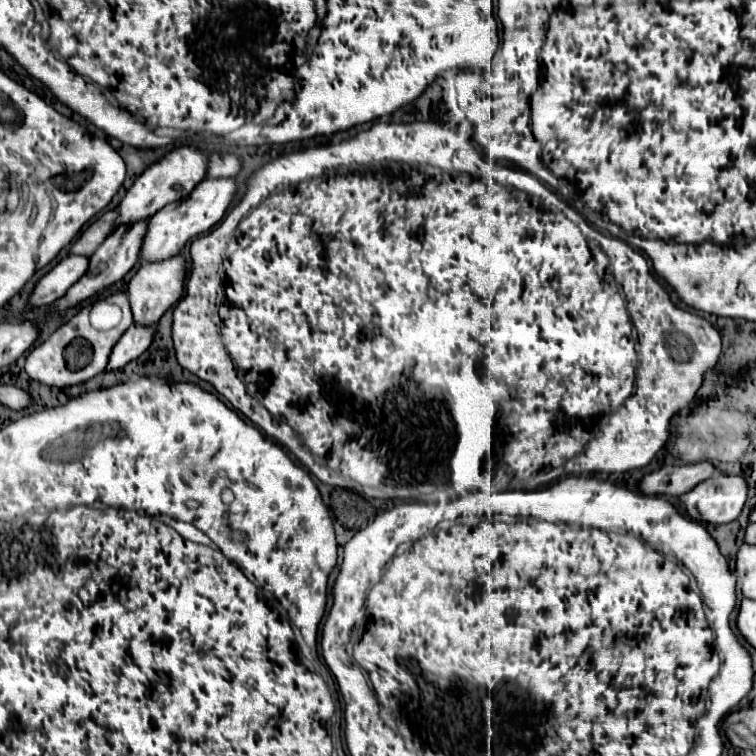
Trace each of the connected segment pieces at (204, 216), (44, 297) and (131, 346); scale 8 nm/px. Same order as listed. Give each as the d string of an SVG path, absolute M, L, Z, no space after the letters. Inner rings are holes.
M224 178L224 180L202 180L186 198L168 204L160 212L156 212L148 220L146 234L142 238L142 248L140 248L140 264L150 264L150 262L162 262L172 256L178 256L180 250L186 246L188 240L208 232L212 226L216 226L222 216L226 214L232 196L236 192L234 178Z
M70 254L60 260L46 276L42 276L28 300L28 308L40 308L52 304L54 300L62 298L66 290L80 280L80 276L88 270L88 258Z
M130 326L128 332L112 348L110 362L108 362L108 368L106 370L108 372L114 372L114 370L124 368L128 362L136 360L150 346L152 336L154 336L154 326L148 326L148 328Z

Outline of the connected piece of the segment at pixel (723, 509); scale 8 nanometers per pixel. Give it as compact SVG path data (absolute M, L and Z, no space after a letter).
M714 474L710 480L704 480L690 492L682 494L680 504L696 522L728 524L738 518L746 502L746 492L748 484L742 476Z

